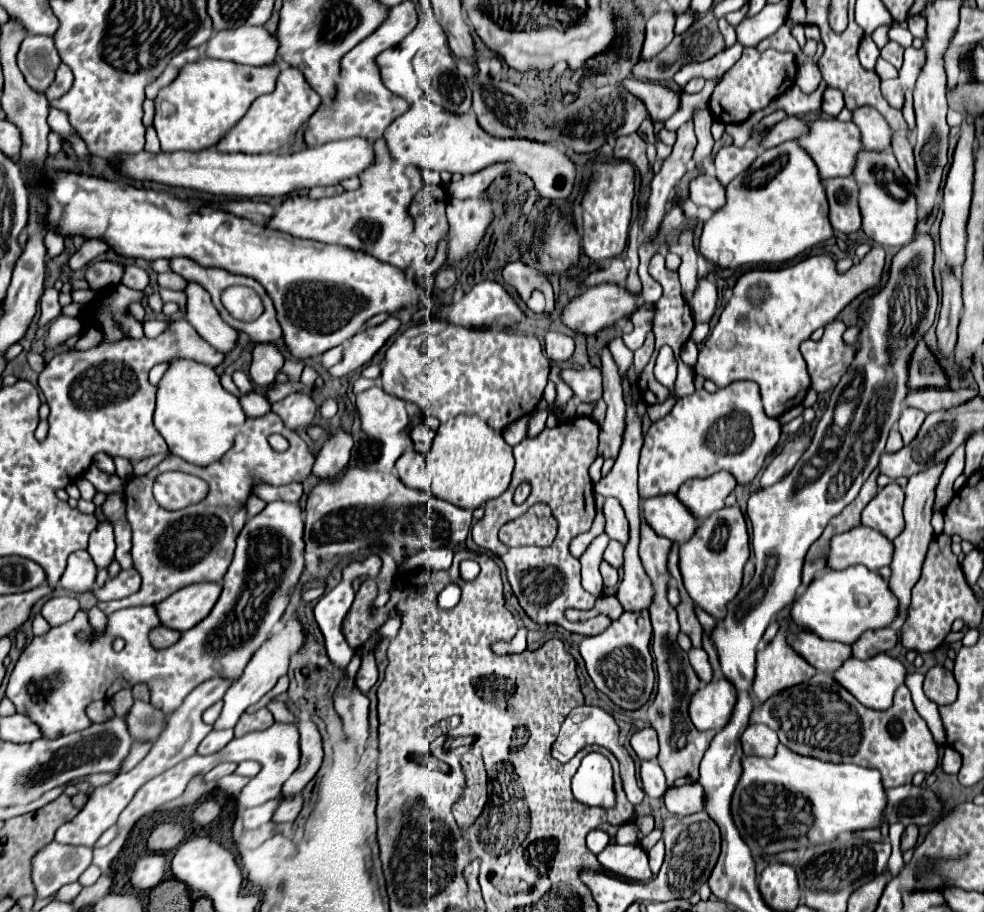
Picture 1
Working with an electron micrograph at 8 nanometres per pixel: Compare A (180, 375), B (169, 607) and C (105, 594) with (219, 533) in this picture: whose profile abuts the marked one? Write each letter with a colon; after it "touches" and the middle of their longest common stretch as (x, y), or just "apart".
A: touches (212, 462)
B: touches (186, 586)
C: touches (139, 587)

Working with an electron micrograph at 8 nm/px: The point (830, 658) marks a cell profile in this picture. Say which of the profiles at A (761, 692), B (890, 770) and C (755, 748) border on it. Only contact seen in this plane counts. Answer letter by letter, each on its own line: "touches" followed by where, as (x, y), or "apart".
A: touches (800, 654)
B: touches (825, 672)
C: apart

